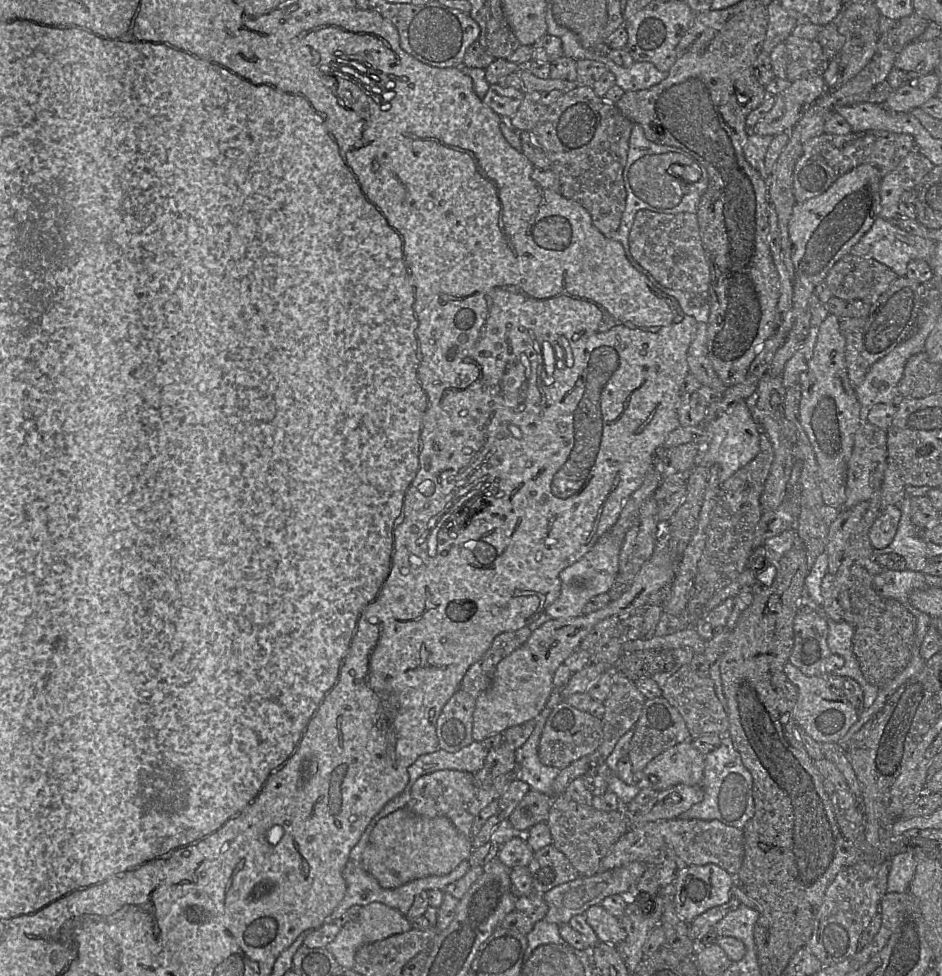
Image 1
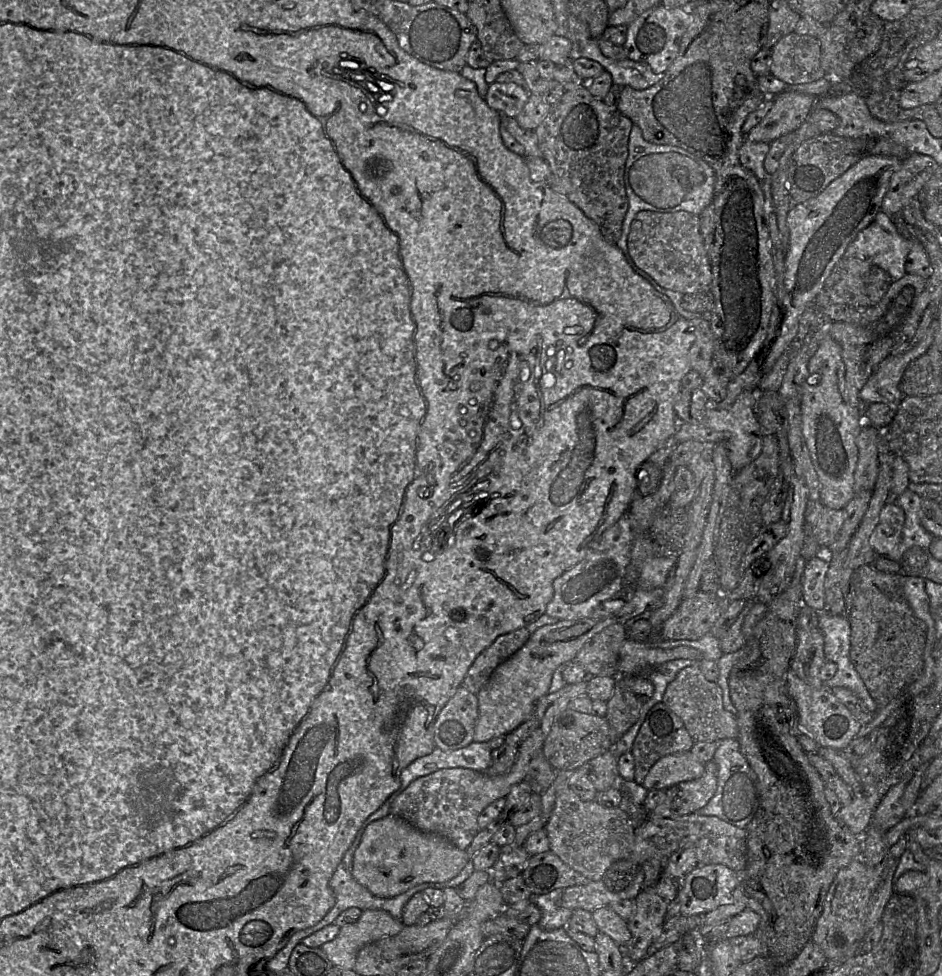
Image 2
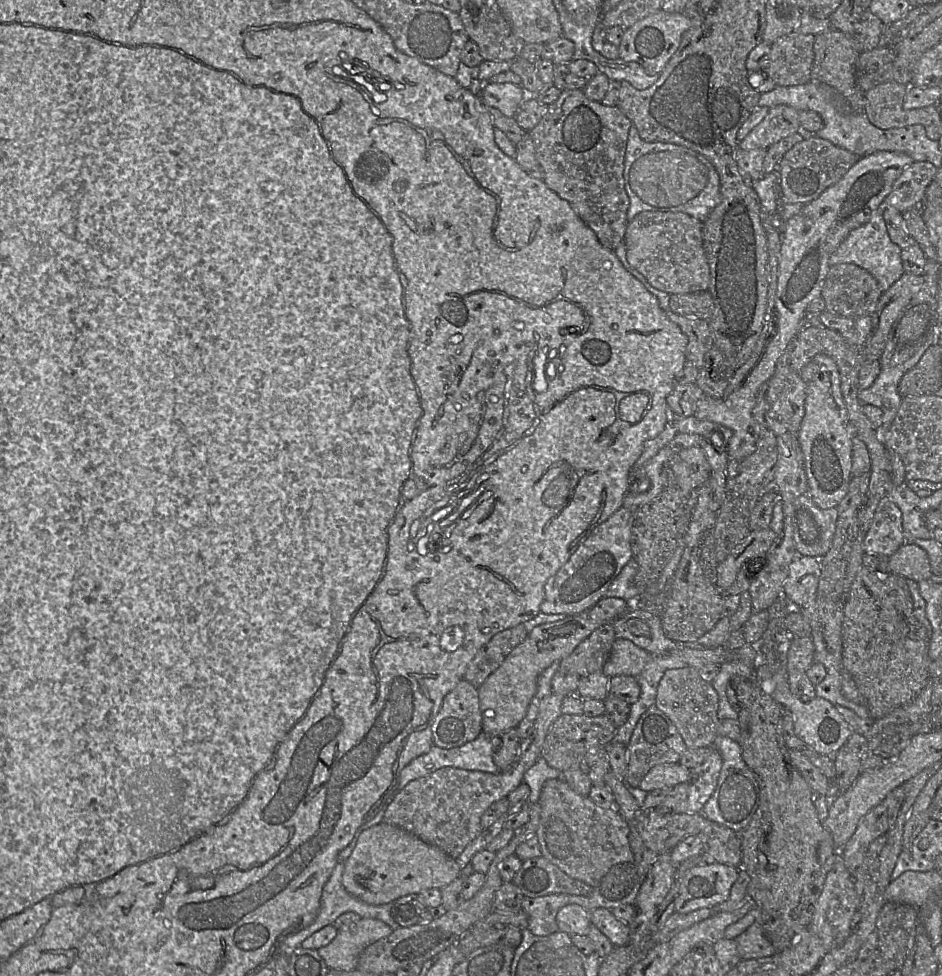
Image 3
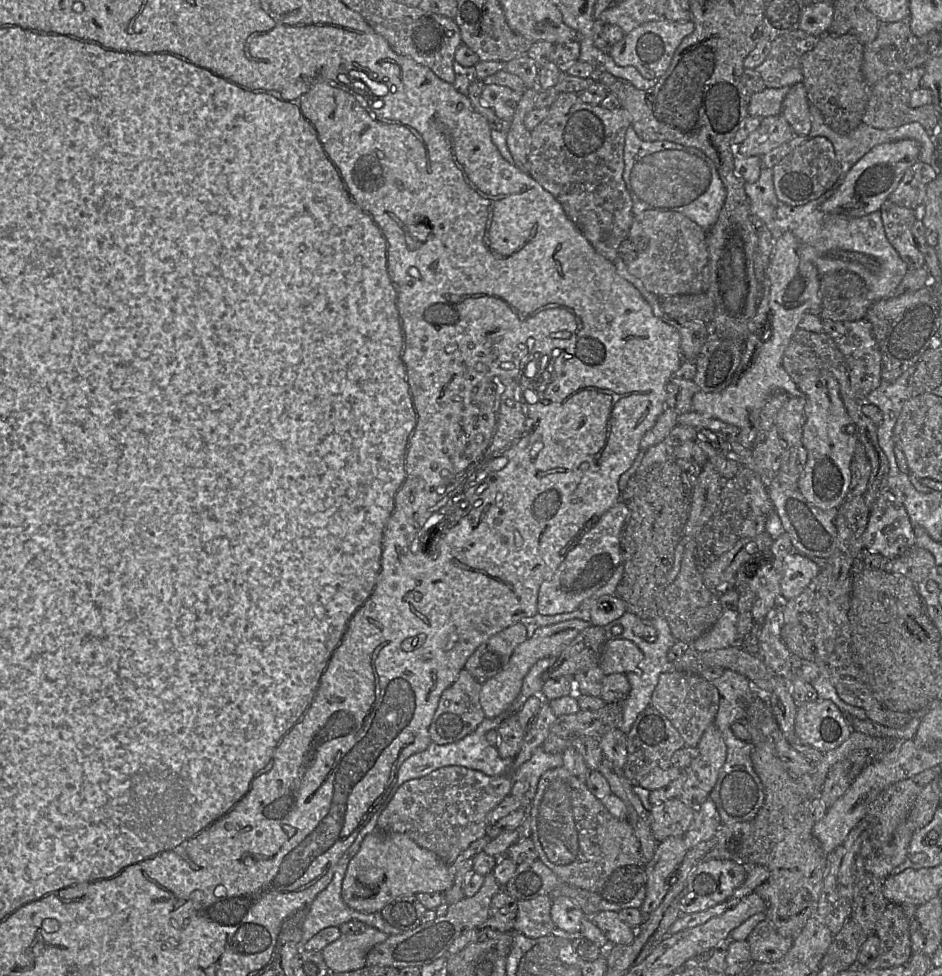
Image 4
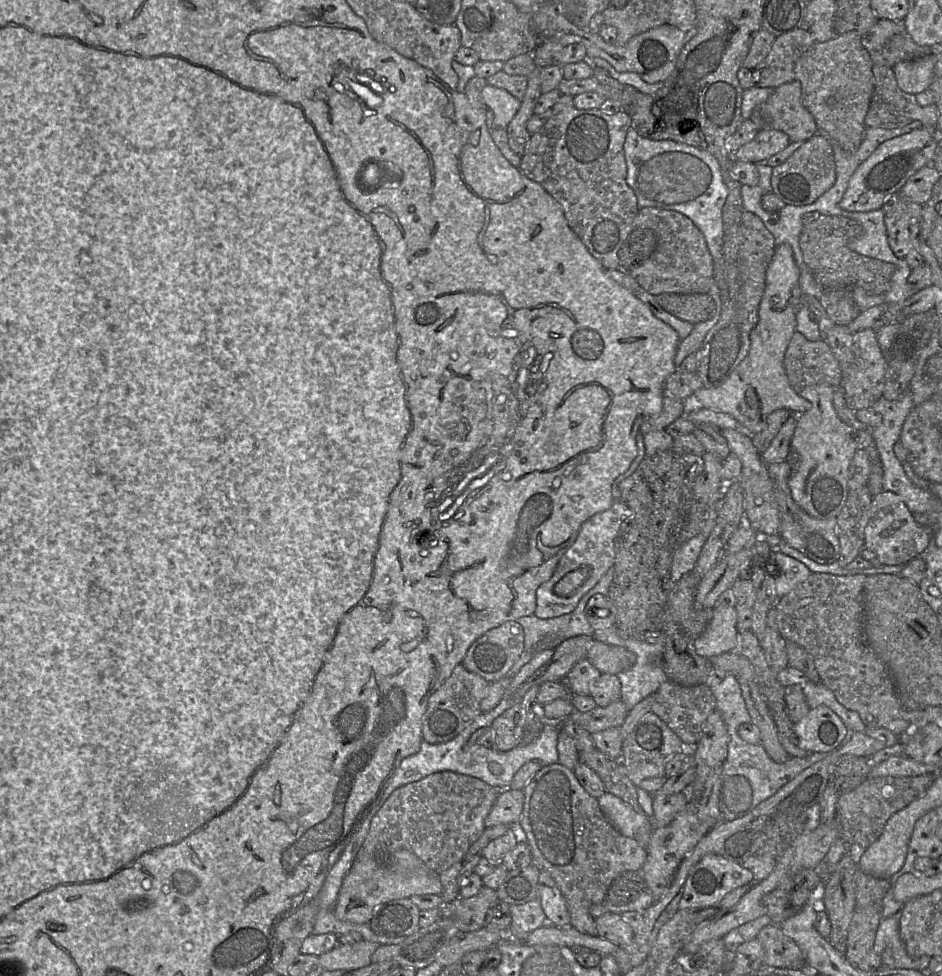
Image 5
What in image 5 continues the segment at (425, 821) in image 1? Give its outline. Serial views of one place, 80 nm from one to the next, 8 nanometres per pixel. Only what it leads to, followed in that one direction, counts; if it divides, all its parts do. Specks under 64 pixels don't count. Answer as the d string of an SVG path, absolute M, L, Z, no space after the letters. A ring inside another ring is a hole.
M410 850L397 851L384 863L377 861L372 855L364 855L358 851L343 879L334 913L343 922L364 924L369 922L374 911L382 904L414 895L441 895L442 888L439 874L430 870Z

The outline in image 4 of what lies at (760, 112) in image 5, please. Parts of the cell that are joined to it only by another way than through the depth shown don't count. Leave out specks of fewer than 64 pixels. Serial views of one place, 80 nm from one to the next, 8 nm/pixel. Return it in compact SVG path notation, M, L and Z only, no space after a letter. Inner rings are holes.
M802 82L790 87L783 103L781 115L791 125L795 135L807 136L812 128L810 105Z

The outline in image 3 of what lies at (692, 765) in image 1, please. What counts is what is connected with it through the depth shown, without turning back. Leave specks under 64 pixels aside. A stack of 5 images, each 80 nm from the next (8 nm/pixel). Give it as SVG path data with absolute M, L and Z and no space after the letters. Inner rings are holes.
M679 762L658 764L652 767L641 780L640 789L649 792L658 788L672 788L689 779L691 769Z

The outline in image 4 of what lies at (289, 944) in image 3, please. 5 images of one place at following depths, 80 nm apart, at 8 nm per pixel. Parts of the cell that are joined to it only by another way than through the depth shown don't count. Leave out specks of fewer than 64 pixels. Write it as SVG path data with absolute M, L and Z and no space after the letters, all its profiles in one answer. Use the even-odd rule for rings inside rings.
M382 810L378 813L378 815L372 815L366 825L362 828L362 830L358 833L357 837L355 838L352 845L344 852L341 856L340 860L336 865L335 872L330 883L327 887L322 890L313 900L313 902L309 905L307 910L305 911L305 918L302 923L302 937L299 943L299 949L303 949L304 944L311 939L314 935L316 935L321 930L335 926L340 927L343 923L349 921L360 921L366 924L369 927L376 928L382 932L386 933L397 933L398 931L393 927L389 926L382 918L380 912L375 913L363 913L356 911L344 902L341 896L341 889L342 889L342 882L345 876L345 872L347 870L347 866L351 859L355 856L355 854L360 849L361 843L363 842L364 838L371 832L378 830L377 829L377 820L379 815L381 814Z

